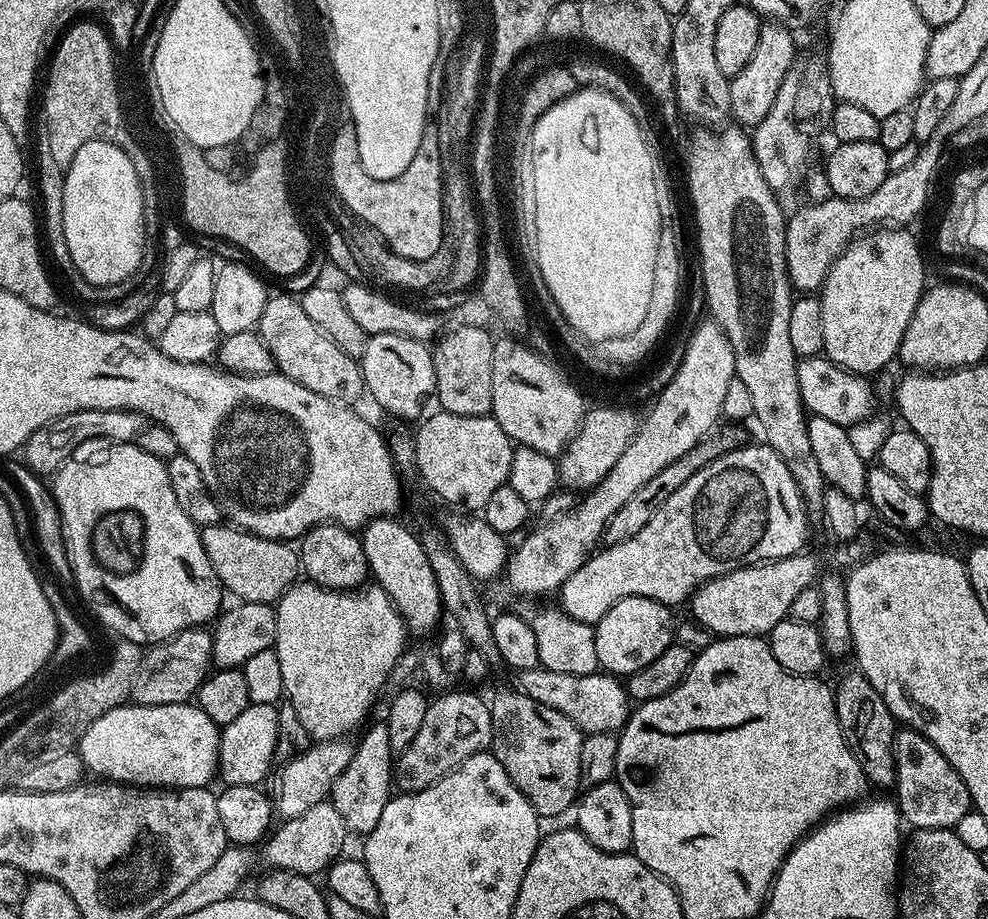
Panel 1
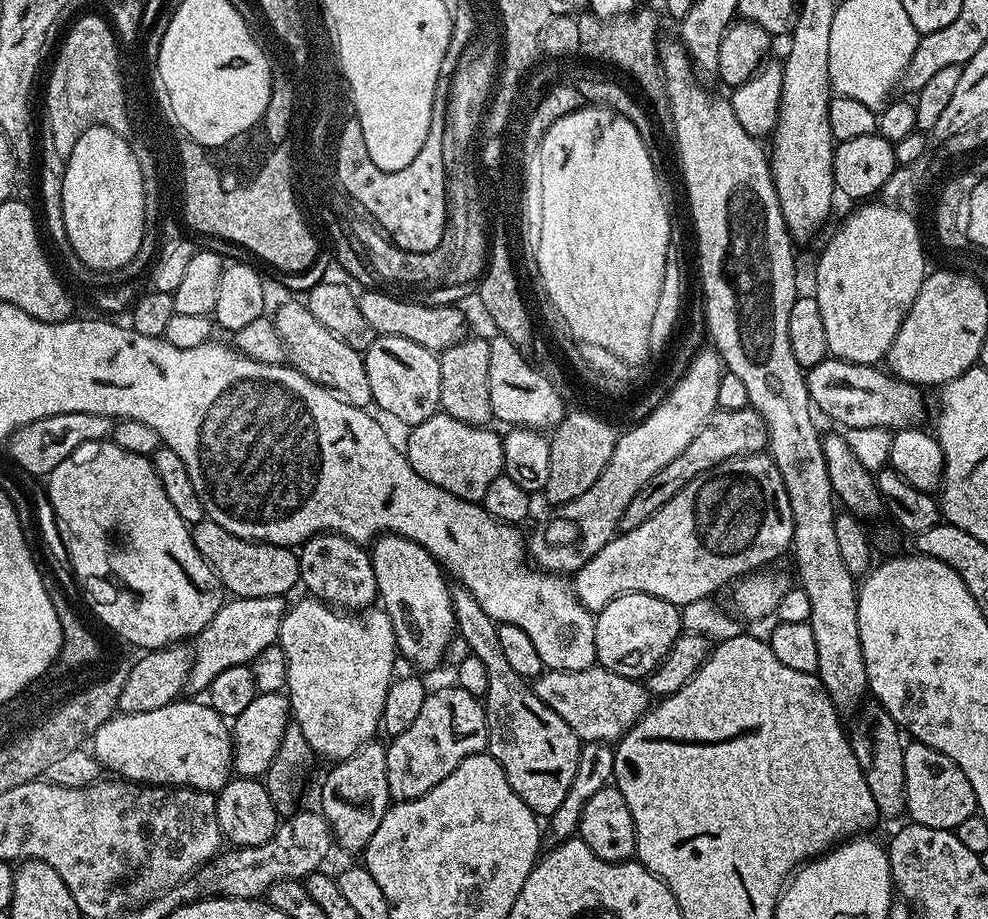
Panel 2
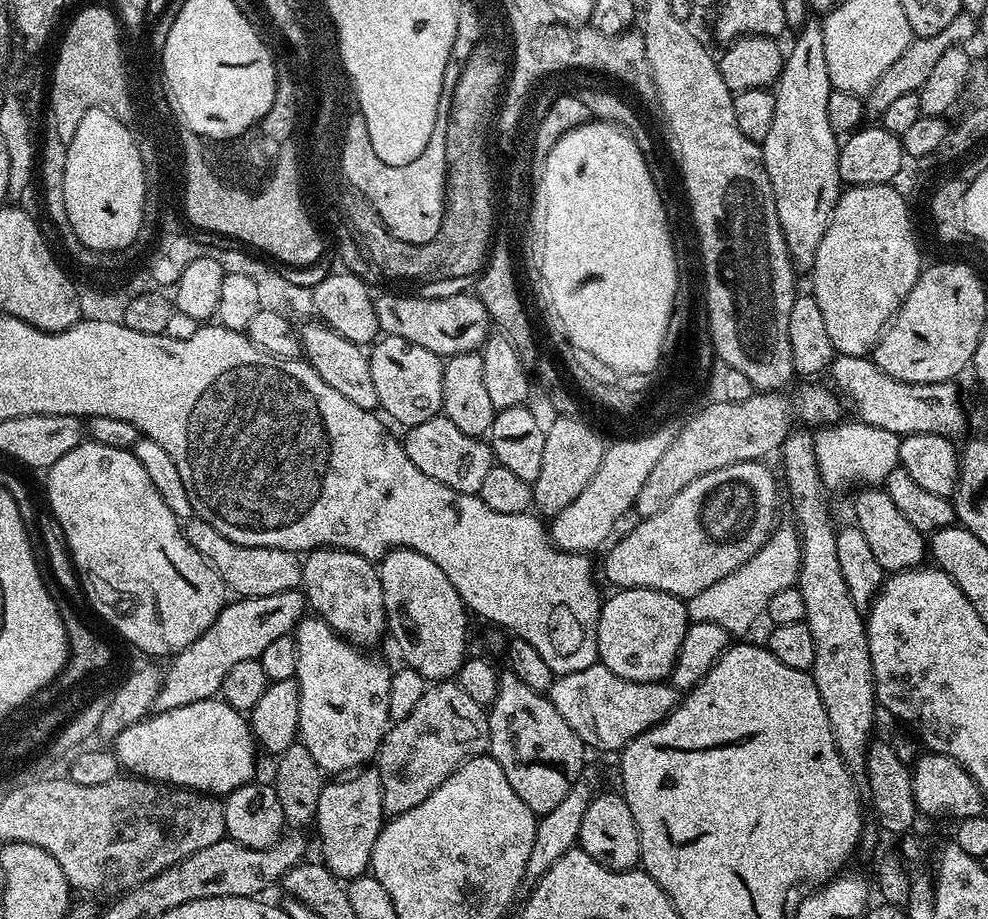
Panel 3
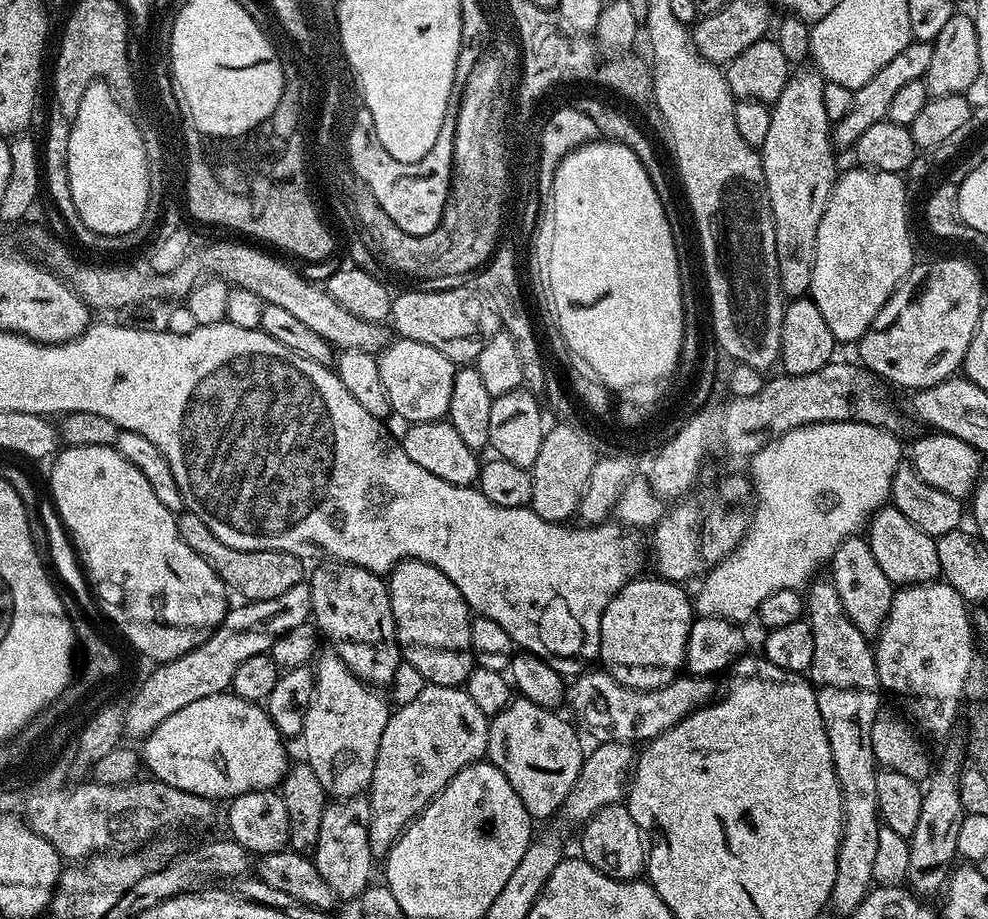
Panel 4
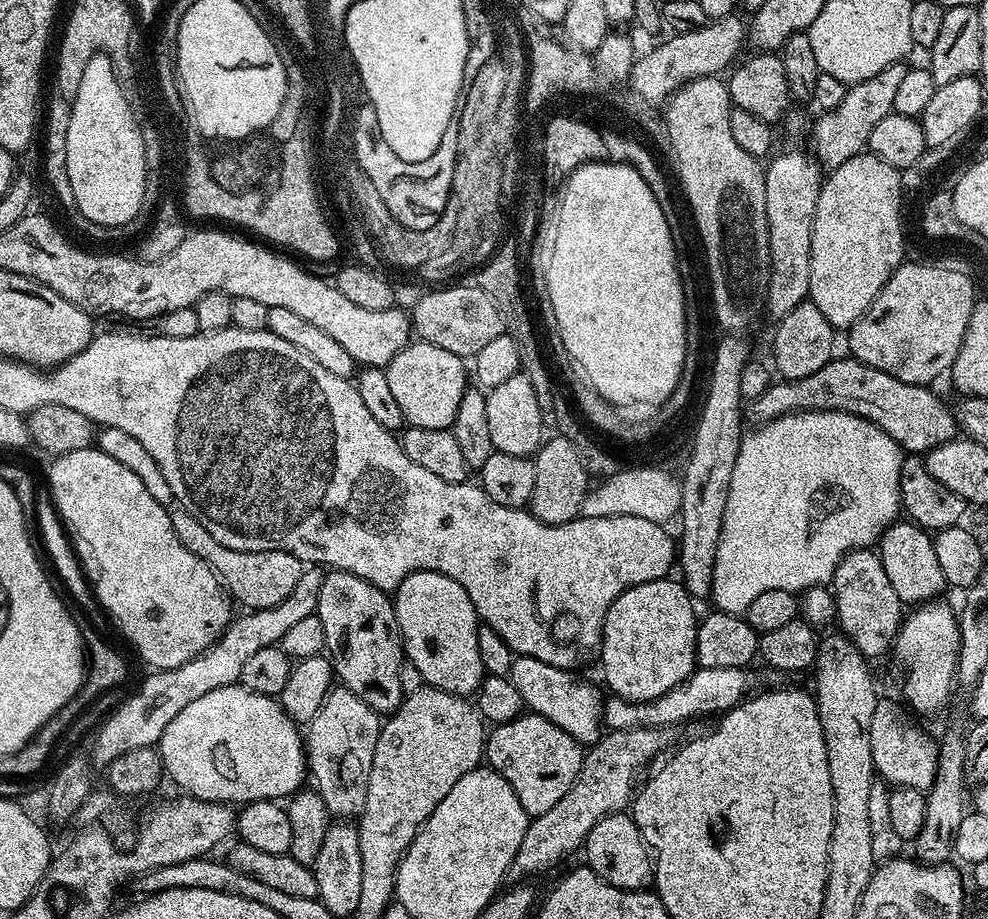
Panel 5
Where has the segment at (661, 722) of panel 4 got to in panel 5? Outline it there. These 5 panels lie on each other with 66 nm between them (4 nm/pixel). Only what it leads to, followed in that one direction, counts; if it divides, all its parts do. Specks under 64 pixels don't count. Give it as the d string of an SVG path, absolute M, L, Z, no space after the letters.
M697 666L692 669L692 673L687 678L678 682L678 686L674 686L674 690L666 690L666 694L653 700L634 702L623 700L621 696L609 695L602 704L603 727L614 732L635 728L671 729L672 724L684 724L695 716L712 716L715 712L726 713L731 708L736 708L761 687L759 674L752 671L751 667Z

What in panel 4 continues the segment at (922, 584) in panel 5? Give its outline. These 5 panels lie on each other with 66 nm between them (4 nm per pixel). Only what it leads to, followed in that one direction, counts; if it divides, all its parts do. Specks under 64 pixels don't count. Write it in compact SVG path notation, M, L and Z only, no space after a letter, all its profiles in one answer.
M891 506L878 509L866 525L866 539L882 574L886 574L894 586L931 584L940 576L936 537L922 534L918 526L913 526L902 515L902 510Z

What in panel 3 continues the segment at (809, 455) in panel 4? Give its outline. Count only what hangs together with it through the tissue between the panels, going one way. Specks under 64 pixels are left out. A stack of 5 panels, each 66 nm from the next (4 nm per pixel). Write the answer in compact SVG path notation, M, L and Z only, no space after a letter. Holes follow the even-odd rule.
M841 422L824 426L815 433L816 465L820 471L820 479L828 486L832 484L883 485L890 470L897 468L900 463L901 437L895 436L890 430L882 430L878 426L851 423ZM777 527L776 531L754 558L738 570L726 574L724 578L718 578L714 586L706 586L698 594L687 597L688 618L693 624L698 622L716 622L728 631L729 637L744 638L752 628L752 623L759 616L765 615L768 600L778 590L786 590L797 583L800 575L800 538L795 527Z

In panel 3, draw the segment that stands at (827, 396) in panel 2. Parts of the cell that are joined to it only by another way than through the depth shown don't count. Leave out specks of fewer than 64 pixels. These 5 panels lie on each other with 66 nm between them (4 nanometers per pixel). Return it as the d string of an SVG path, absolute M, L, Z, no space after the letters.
M837 355L830 365L831 383L845 401L852 403L855 419L862 424L890 430L901 438L910 434L938 434L957 438L968 428L968 412L951 380L911 384L890 378L868 356Z

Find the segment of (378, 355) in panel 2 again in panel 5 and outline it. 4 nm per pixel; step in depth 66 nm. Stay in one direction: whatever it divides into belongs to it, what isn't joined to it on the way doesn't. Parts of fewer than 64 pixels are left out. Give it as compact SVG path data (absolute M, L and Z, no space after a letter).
M409 343L386 366L390 378L390 390L402 410L405 421L411 427L426 430L451 429L458 414L458 402L470 387L470 372L464 369L465 361L450 350L442 350L437 344Z

